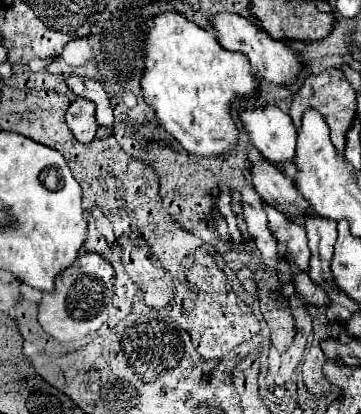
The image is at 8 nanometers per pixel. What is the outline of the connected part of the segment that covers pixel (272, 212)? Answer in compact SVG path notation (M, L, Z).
M265 205L265 211L267 211L269 231L275 235L277 241L287 245L287 249L291 253L291 259L293 259L293 265L297 269L307 271L309 269L309 255L311 255L311 251L307 247L305 227L297 225L297 223L289 223L285 219L285 215L281 211L277 211L275 207Z

